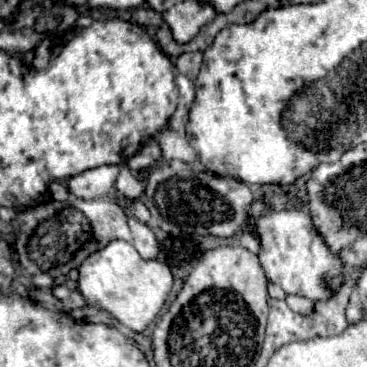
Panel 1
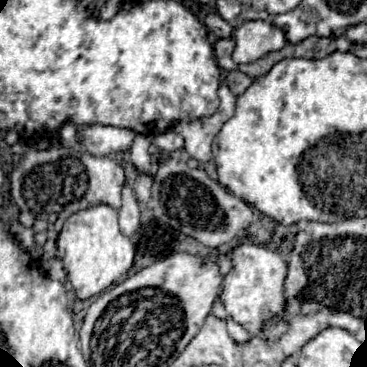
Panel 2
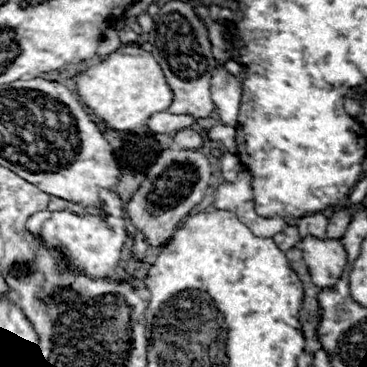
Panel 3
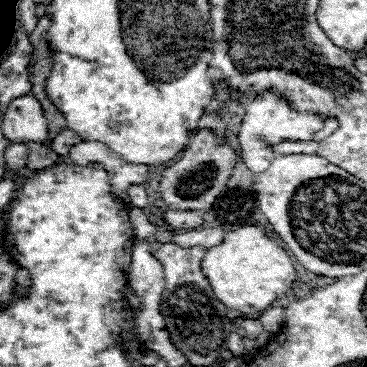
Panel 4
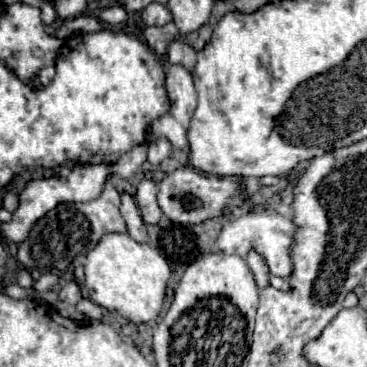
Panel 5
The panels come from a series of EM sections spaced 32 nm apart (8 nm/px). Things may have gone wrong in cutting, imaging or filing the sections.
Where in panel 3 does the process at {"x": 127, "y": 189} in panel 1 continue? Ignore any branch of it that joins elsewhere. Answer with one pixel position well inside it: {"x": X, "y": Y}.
{"x": 225, "y": 135}

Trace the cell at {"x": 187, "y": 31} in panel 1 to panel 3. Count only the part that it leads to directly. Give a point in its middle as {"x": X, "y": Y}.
{"x": 324, "y": 260}

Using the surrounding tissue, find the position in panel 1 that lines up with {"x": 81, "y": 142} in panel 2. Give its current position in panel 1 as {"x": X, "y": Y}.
{"x": 70, "y": 192}

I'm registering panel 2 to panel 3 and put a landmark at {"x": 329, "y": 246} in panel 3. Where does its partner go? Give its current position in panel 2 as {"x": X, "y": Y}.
{"x": 244, "y": 35}

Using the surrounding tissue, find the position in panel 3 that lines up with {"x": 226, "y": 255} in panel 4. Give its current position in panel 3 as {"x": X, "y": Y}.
{"x": 151, "y": 104}

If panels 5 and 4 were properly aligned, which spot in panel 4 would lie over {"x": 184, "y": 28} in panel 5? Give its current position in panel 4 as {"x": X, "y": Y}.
{"x": 39, "y": 130}

